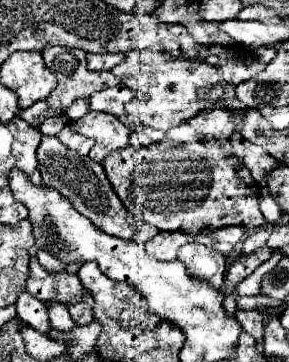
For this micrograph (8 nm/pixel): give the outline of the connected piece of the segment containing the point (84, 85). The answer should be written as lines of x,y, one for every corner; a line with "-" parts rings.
50,46
42,54
44,54
46,68
56,74
58,86
52,90
52,94
48,98
44,98
44,100
40,100
40,102
36,102
30,108
20,112
20,118
26,120
34,128
38,128
46,118
64,114
72,106
72,102
76,102
78,98
88,98
92,92
98,92
102,88
110,88
110,86
120,84
120,80
116,76
112,76
112,72
90,72
86,68
86,52
84,50
68,48
68,46

